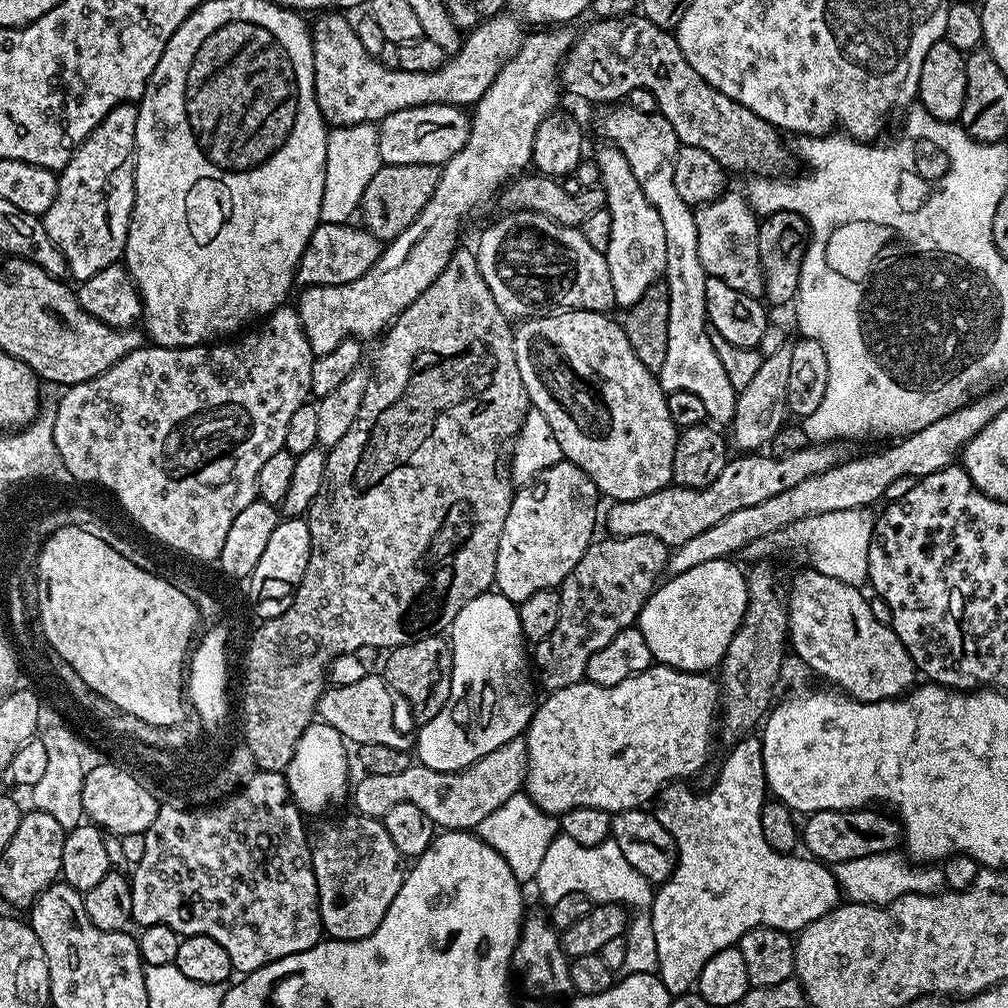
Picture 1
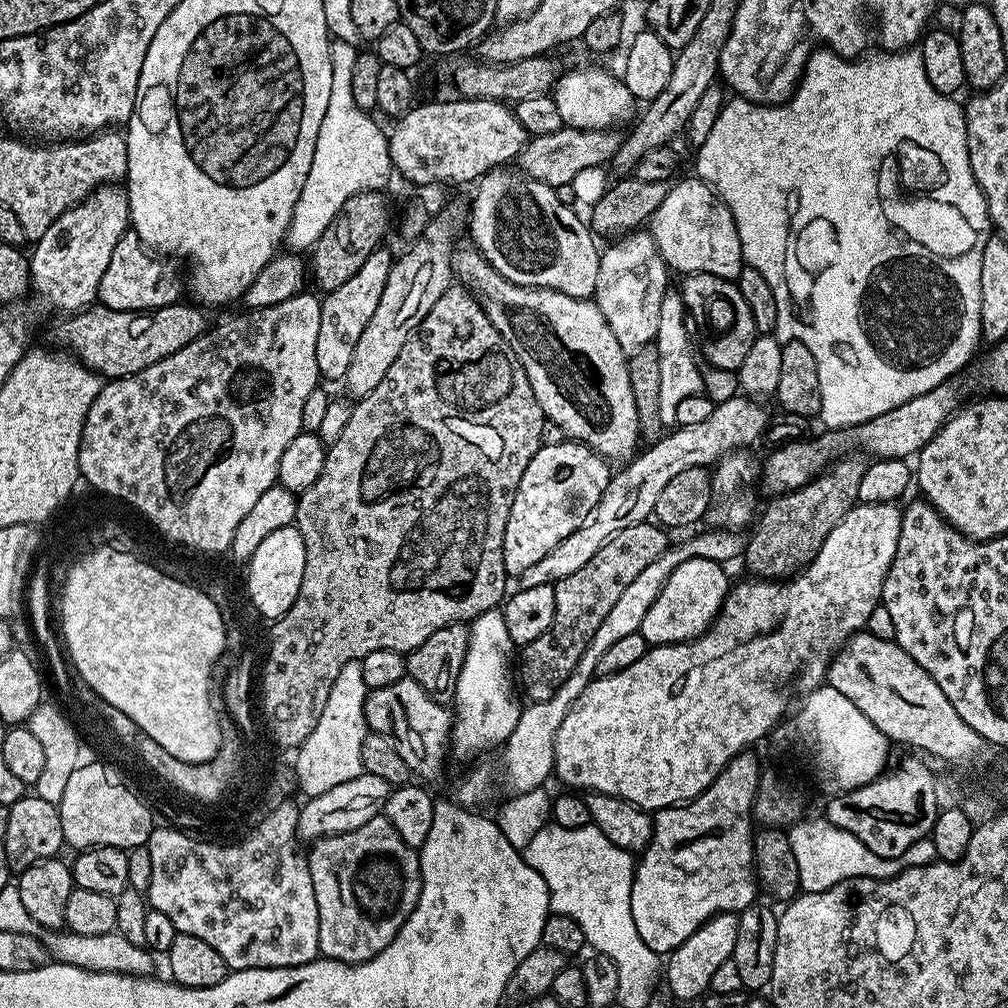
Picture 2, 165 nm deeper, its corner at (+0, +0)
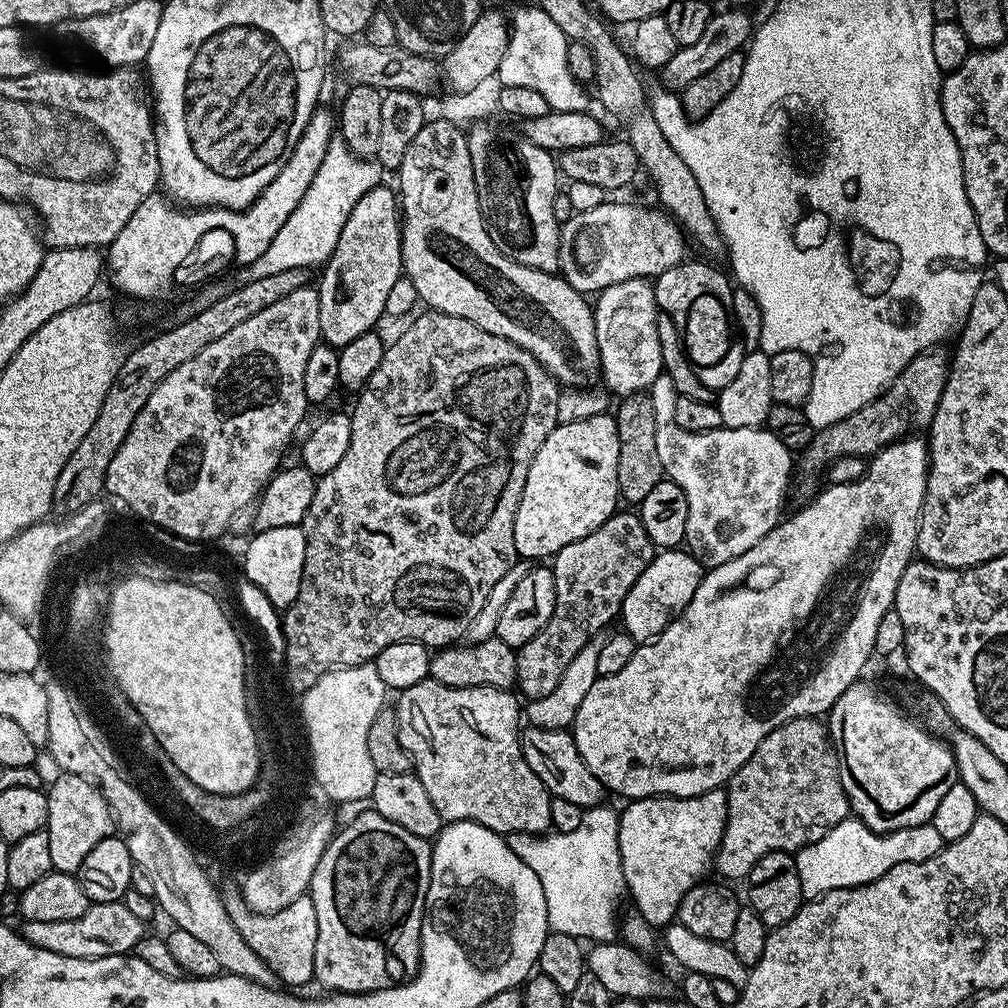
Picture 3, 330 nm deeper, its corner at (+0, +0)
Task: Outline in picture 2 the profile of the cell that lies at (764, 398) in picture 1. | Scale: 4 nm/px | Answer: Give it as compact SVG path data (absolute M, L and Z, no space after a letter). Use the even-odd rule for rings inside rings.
M738 394L726 402L717 404L714 414L710 414L710 418L705 418L702 422L697 422L695 426L676 426L665 431L659 440L649 443L648 449L645 447L624 467L621 467L624 468L621 472L613 471L606 490L602 490L602 498L598 498L598 506L594 506L594 510L590 510L590 514L586 514L586 522L582 522L582 526L578 526L578 530L574 530L567 538L562 538L562 542L558 542L558 546L554 546L554 550L550 550L550 554L546 554L546 558L542 558L542 562L534 562L534 566L530 566L530 570L524 570L520 576L515 577L515 587L519 590L530 590L530 586L542 586L543 584L554 586L562 578L575 574L581 566L586 566L586 562L590 562L590 558L594 558L594 554L598 554L598 550L602 550L602 546L606 546L606 542L610 542L610 538L614 538L614 534L626 530L626 526L645 523L655 513L658 494L662 494L663 488L681 470L708 468L719 462L723 456L752 446L748 444L754 443L759 436L761 439L770 423L770 412L767 412L760 404L763 403L759 399Z

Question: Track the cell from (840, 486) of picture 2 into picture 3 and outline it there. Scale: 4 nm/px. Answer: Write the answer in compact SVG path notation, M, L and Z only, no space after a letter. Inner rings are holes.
M929 350L923 356L915 356L894 378L892 385L874 402L846 414L838 422L819 429L813 435L811 444L804 449L798 460L798 468L808 476L816 476L825 471L833 460L839 456L863 456L871 458L890 446L896 440L903 440L909 434L920 434L931 428L934 410L942 398L942 390L948 381L950 367L949 357L943 356L940 350Z

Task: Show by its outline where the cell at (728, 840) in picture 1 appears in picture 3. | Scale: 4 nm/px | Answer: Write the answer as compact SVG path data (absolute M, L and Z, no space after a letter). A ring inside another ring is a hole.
M719 787L697 796L647 796L625 805L620 812L618 846L627 895L630 900L632 896L636 903L633 904L635 911L646 918L646 922L654 926L667 926L677 919L683 896L699 885L705 879L703 876L707 874L708 868L710 872L713 867L726 826L728 793L723 787Z

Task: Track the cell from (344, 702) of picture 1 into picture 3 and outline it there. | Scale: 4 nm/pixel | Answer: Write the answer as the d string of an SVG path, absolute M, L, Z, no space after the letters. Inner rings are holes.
M429 678L418 682L418 686L403 689L399 696L400 701L394 704L398 738L402 738L402 746L412 759L414 775L426 786L426 794L430 794L430 802L434 802L441 821L469 820L501 834L525 832L531 836L552 828L552 796L530 770L520 749L522 704L515 691L491 686L455 688Z

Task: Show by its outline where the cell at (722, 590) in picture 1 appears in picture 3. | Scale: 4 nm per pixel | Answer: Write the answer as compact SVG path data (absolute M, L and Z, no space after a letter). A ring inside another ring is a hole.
M660 550L653 556L650 566L638 574L638 582L630 586L630 594L620 607L618 617L623 631L632 635L637 642L655 640L666 630L666 626L686 610L690 598L694 598L694 590L698 590L702 565L691 552L687 550Z

